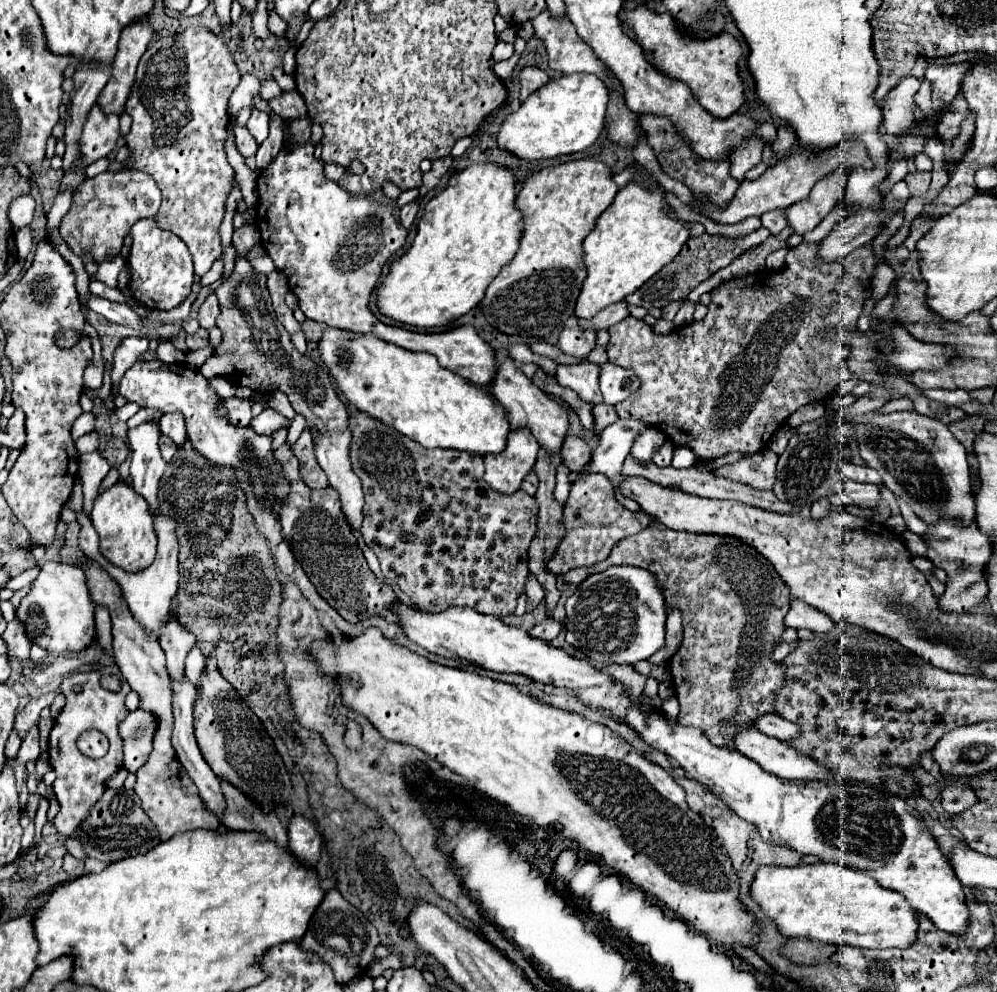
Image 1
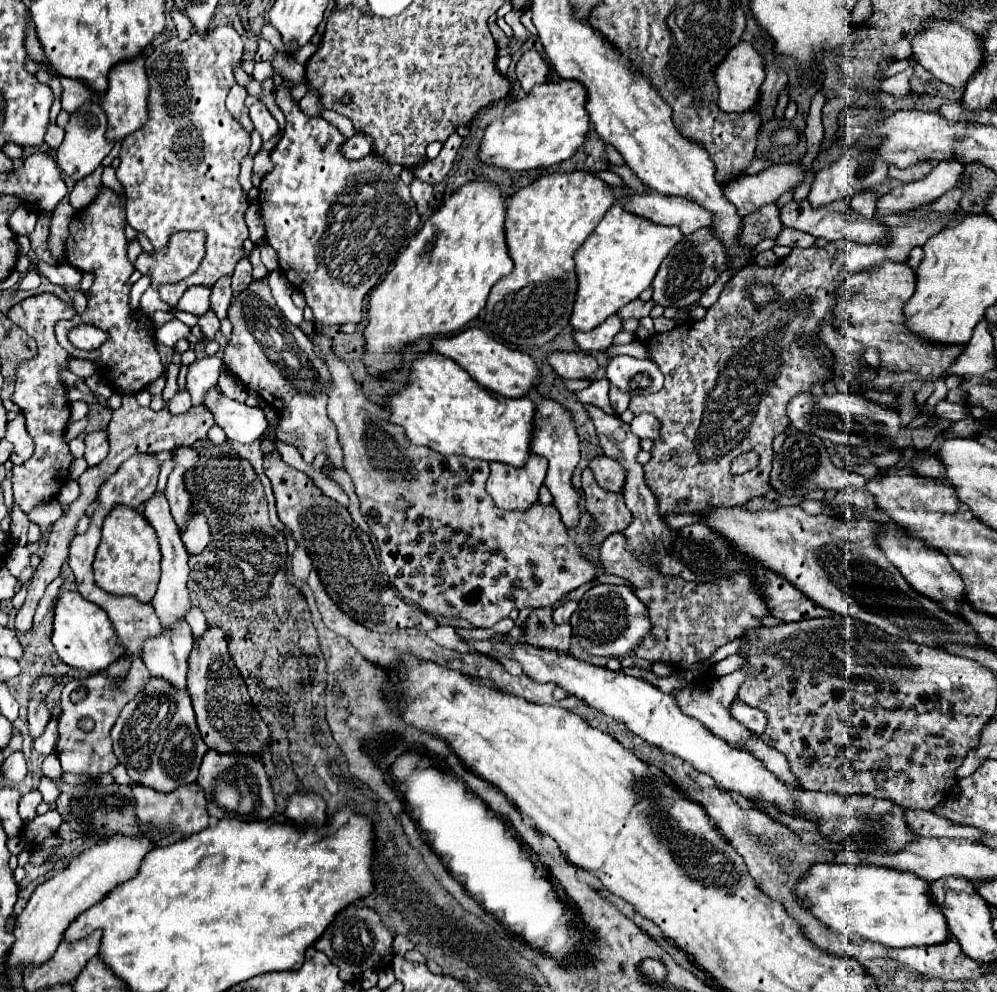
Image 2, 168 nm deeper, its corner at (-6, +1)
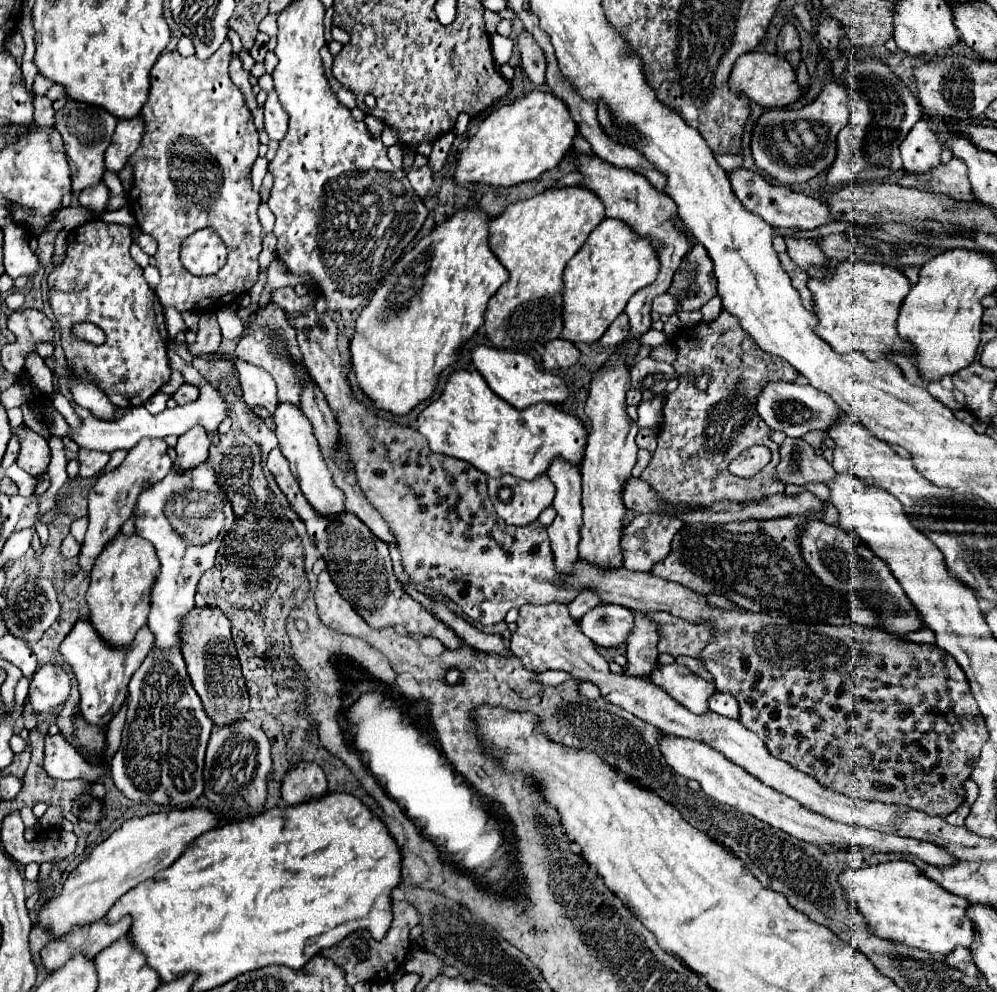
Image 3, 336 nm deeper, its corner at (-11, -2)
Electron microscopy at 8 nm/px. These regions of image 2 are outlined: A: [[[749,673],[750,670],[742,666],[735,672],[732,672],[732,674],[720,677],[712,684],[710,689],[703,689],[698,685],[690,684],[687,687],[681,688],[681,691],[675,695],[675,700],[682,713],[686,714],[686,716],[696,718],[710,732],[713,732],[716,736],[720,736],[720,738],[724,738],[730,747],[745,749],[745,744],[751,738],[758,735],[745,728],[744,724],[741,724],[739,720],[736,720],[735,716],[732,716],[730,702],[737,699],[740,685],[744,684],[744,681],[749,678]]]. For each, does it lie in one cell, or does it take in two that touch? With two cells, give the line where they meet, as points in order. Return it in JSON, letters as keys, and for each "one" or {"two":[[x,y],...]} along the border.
{"A":"one"}

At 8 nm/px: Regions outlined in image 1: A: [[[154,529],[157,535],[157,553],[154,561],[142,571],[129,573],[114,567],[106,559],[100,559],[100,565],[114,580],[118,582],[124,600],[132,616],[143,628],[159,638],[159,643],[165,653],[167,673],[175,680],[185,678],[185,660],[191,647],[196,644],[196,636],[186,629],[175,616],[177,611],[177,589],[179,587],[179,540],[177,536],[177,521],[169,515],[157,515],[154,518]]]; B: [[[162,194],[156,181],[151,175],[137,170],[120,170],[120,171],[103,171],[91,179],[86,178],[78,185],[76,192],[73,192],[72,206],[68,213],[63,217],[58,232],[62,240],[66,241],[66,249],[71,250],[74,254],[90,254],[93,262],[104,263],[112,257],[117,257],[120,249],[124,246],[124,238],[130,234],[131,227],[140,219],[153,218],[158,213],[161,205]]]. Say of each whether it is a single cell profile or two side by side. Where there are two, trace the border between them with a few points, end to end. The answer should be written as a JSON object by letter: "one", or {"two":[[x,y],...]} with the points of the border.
{"A":{"two":[[175,594],[170,600],[167,619],[160,628],[158,636]]},"B":"one"}

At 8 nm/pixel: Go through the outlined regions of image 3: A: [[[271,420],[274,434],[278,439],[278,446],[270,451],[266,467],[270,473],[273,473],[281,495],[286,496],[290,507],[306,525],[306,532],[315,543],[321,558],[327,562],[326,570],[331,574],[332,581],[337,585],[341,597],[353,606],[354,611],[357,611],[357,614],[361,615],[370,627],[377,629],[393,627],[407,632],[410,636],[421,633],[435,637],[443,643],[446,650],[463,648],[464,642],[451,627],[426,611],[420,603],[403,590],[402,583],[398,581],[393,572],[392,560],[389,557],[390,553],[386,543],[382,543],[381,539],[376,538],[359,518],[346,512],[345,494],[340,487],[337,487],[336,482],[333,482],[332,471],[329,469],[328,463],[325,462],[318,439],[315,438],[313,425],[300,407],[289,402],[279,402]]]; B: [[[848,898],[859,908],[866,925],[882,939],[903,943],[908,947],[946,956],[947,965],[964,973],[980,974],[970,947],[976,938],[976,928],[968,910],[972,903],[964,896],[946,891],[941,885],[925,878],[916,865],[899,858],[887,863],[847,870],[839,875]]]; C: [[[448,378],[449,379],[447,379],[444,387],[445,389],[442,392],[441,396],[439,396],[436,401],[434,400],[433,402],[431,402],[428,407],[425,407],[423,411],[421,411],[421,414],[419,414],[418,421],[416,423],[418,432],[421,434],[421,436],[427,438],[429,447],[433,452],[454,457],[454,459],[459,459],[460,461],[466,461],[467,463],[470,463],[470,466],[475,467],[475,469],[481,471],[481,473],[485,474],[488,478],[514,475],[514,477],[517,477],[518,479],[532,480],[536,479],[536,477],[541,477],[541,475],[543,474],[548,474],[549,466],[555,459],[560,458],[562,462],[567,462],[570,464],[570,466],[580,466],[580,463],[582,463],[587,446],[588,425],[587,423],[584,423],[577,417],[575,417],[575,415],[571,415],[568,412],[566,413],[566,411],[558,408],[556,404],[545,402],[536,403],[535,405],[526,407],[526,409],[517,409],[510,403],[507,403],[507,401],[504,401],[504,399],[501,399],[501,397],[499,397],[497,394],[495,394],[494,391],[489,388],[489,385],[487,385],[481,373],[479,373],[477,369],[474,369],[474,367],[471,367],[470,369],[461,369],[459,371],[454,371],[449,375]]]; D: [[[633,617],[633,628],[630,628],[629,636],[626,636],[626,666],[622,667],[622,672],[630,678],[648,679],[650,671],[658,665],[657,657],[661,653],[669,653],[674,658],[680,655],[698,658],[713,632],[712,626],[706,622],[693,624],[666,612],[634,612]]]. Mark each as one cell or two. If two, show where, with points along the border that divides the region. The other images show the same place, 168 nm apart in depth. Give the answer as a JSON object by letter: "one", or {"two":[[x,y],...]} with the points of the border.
{"A":{"two":[[276,447],[288,462],[289,470],[305,500],[320,516],[337,517],[346,512]]},"B":{"two":[[969,950],[959,945],[946,956]]},"C":"one","D":{"two":[[646,615],[649,615],[656,622],[659,636],[657,650],[659,653]]}}

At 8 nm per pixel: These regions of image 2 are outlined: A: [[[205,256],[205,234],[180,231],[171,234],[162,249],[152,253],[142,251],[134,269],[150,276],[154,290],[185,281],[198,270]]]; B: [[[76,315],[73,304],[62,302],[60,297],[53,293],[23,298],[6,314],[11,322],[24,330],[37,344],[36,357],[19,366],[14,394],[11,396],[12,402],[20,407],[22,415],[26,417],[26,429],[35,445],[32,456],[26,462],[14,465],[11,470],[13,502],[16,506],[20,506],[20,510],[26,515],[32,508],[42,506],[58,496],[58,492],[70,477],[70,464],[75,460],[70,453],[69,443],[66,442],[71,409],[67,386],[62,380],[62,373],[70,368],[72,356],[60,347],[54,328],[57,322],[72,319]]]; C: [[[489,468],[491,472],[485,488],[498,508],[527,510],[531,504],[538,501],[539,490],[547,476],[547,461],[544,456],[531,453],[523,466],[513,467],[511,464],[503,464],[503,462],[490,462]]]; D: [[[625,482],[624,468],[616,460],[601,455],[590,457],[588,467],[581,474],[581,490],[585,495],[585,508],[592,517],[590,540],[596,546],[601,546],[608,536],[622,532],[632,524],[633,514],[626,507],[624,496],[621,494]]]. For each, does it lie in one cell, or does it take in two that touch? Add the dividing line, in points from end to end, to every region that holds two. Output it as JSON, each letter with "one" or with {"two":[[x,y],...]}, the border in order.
{"A":"one","B":"one","C":"one","D":{"two":[[588,466],[596,481],[602,487],[609,491],[618,491],[620,493]]}}

